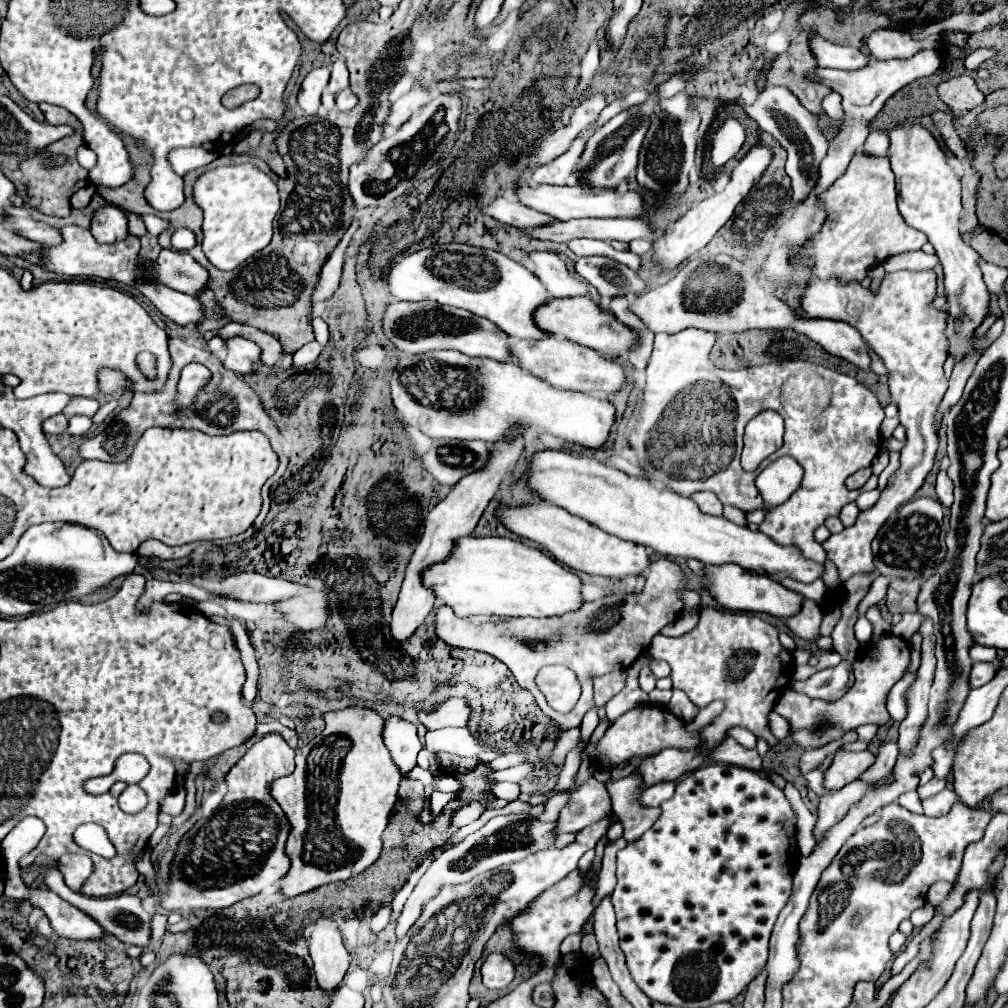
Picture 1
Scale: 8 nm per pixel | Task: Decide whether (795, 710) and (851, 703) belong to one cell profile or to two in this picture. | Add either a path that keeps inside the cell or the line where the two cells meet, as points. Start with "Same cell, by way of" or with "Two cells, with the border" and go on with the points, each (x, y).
Same cell, by way of (826, 713)

